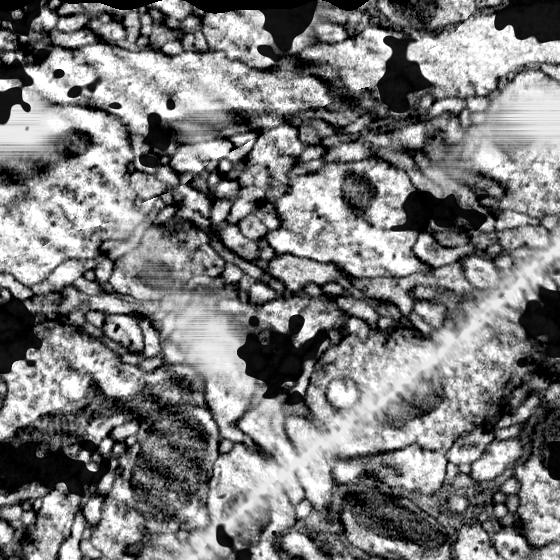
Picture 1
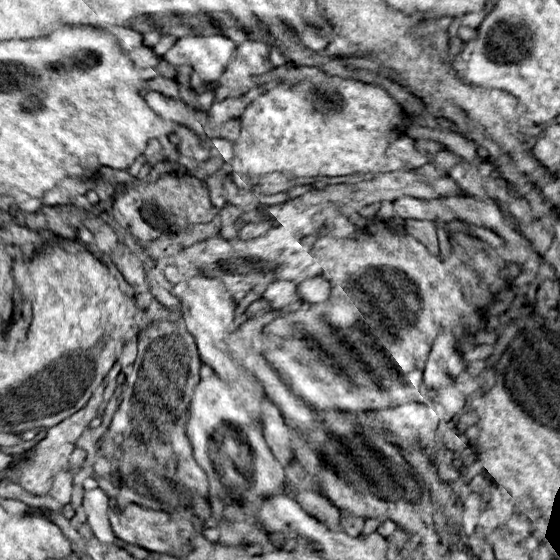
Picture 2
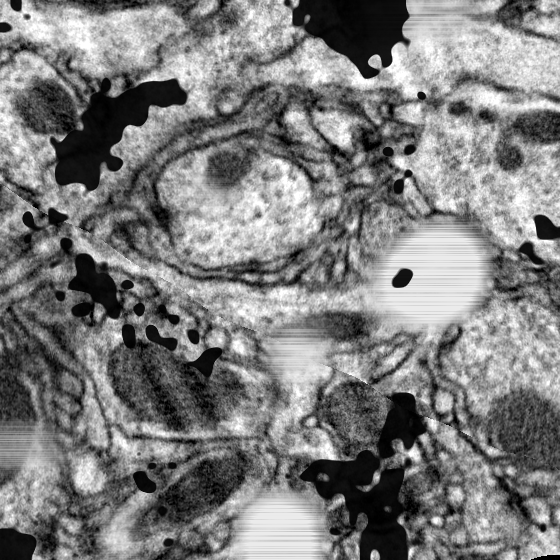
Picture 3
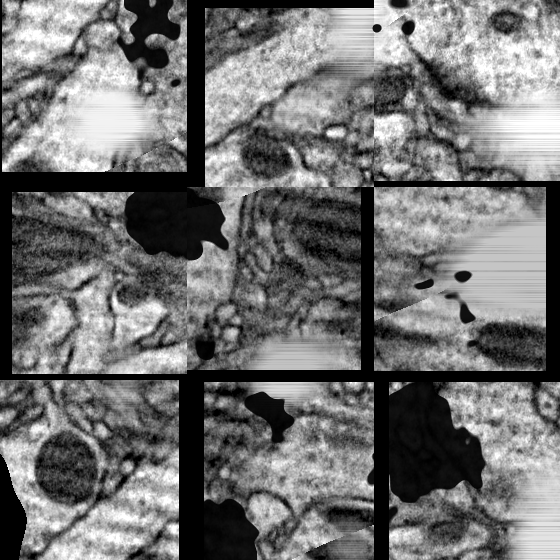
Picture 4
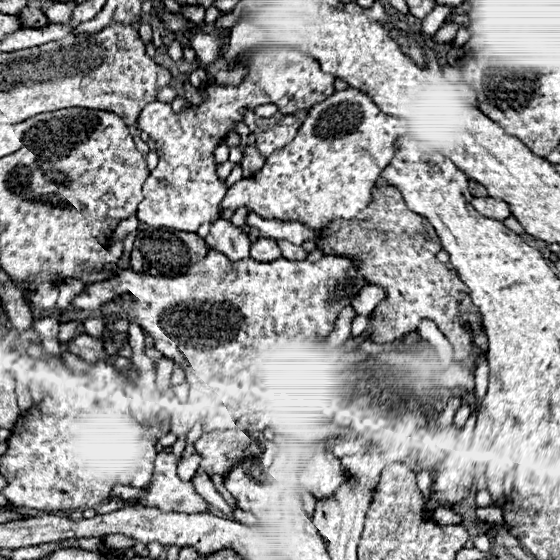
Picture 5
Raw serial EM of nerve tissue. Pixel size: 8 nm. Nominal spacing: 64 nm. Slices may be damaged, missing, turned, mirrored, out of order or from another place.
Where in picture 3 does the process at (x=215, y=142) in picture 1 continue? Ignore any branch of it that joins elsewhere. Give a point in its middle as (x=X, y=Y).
(x=337, y=128)

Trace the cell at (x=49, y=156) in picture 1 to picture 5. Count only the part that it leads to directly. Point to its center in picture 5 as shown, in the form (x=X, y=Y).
(x=62, y=179)

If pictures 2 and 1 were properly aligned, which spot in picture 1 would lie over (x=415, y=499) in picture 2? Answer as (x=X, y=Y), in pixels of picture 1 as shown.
(x=427, y=541)

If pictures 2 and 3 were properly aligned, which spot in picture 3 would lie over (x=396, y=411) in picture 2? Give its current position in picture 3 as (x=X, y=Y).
(x=163, y=443)

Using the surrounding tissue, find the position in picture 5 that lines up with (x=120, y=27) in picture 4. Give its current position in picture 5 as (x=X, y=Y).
(x=467, y=203)

